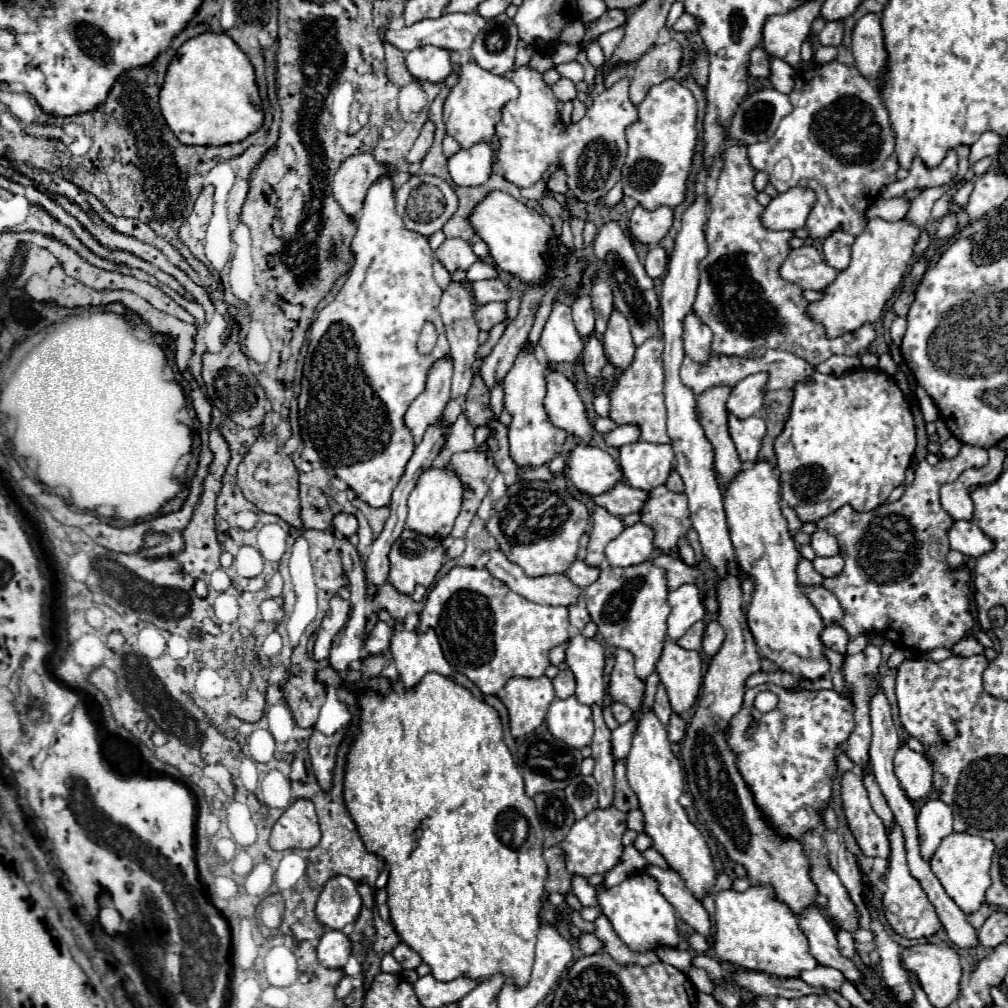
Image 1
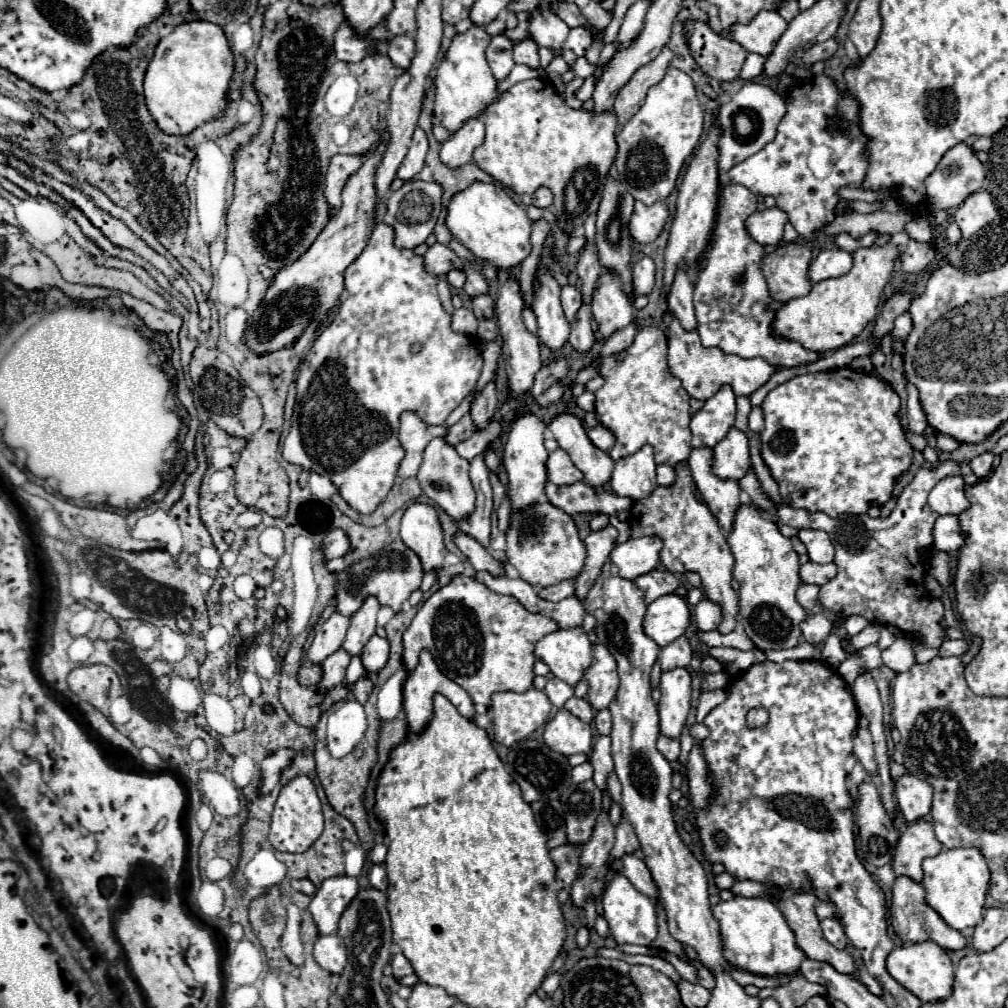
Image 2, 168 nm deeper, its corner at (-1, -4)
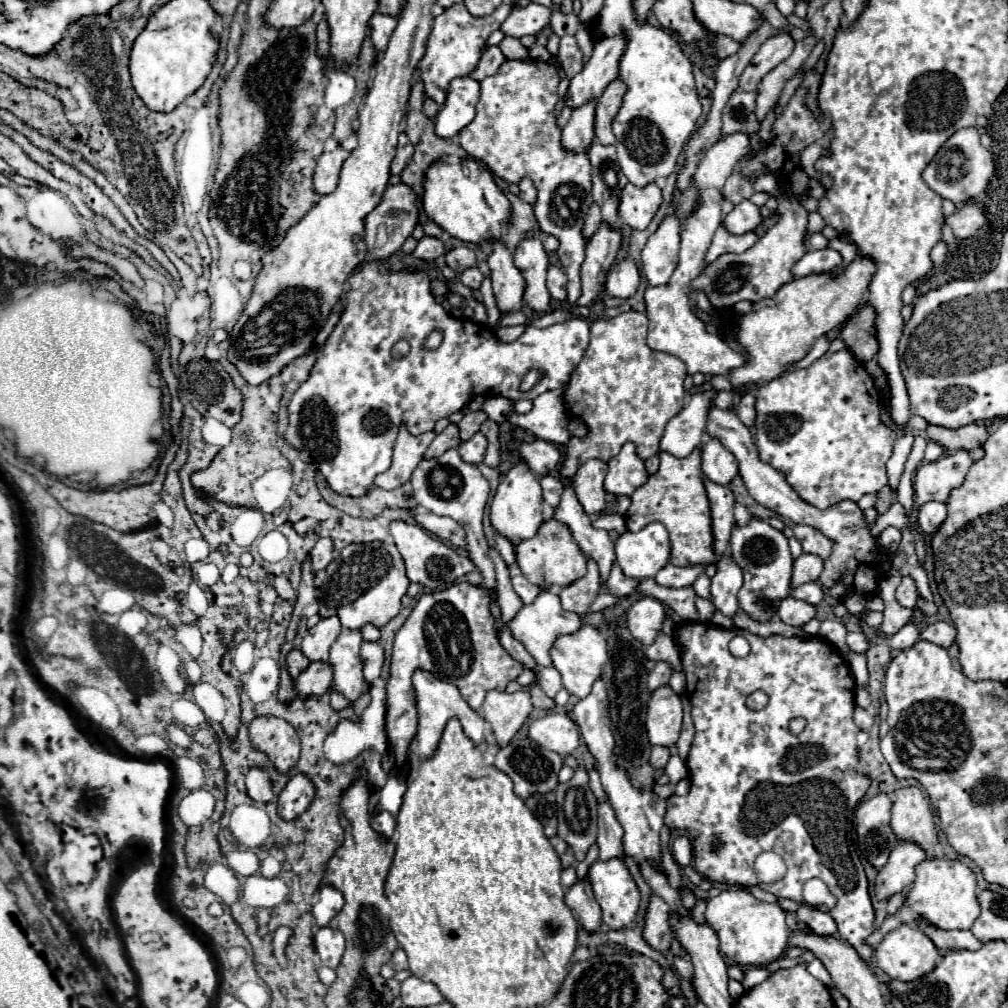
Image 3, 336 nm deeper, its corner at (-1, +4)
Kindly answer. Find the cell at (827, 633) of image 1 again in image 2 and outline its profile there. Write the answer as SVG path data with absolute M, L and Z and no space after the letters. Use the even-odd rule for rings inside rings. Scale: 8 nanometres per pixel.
M813 613L807 617L807 621L801 625L801 631L803 631L803 639L813 643L813 645L821 645L827 641L829 633L833 631L833 625L831 621L821 615L821 613Z

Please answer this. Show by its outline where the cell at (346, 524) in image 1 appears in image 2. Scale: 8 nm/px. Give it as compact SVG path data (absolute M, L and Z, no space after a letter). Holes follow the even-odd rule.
M333 529L331 533L327 533L327 537L321 543L325 557L333 559L333 557L343 557L349 549L349 541L347 541L347 533L343 533L343 529Z

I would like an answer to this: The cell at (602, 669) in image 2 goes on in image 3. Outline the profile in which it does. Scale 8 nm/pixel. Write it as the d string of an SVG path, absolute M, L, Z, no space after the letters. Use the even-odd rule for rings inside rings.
M583 623L575 633L555 639L555 645L551 647L553 669L557 669L561 673L563 687L579 699L589 695L591 685L601 677L601 671L603 671L603 665L607 663L607 659L609 659L609 655L607 655L607 643L605 643L603 635L587 623Z

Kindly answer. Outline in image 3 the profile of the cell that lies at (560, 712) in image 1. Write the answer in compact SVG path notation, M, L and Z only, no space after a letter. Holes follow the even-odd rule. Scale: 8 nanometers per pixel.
M553 711L541 719L535 719L527 733L537 745L543 745L543 749L551 749L559 755L573 753L581 739L575 721L561 711Z

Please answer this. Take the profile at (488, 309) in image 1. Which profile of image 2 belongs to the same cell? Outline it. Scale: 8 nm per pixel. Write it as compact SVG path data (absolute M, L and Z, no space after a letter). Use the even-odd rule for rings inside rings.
M479 295L473 299L473 313L477 319L495 319L495 309L491 309L491 305L495 305L495 299L491 295Z

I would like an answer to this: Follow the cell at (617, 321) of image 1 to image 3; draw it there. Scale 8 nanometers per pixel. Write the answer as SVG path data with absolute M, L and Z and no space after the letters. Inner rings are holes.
M599 225L599 229L587 239L585 261L581 265L581 297L577 305L591 305L593 299L603 291L607 273L615 261L621 243L621 231L609 225Z

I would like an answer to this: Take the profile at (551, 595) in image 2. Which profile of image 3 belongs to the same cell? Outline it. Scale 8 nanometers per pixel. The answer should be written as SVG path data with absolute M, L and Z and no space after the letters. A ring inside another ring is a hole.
M521 573L511 575L511 585L513 585L515 593L521 597L523 603L531 603L531 601L541 593L541 589L535 587L535 585L531 585L531 583L521 575Z

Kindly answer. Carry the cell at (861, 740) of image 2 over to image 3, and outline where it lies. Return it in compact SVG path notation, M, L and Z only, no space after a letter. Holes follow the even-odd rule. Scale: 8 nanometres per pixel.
M855 707L855 711L853 711L853 721L857 723L859 729L867 729L867 727L873 725L873 717L869 715L867 709L861 709L861 707Z

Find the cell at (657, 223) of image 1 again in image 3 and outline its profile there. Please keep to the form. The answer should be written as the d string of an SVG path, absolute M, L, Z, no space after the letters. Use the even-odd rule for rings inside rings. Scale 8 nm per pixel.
M627 183L619 197L619 217L631 229L647 229L659 205L661 189L655 183L645 187L635 187Z

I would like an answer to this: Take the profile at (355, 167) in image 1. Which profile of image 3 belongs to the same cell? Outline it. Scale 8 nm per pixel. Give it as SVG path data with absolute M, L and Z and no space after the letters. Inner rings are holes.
M337 147L329 153L325 151L319 157L315 173L313 173L313 185L319 195L335 191L337 181L339 181L339 173L341 173L341 165L347 159L347 155L349 155L349 151L345 151L343 147Z

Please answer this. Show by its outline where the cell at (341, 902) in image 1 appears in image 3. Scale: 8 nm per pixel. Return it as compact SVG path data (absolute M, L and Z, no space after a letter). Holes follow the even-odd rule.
M323 885L318 892L319 900L312 907L315 921L319 927L327 927L329 921L339 913L344 905L344 897L340 891L331 885Z

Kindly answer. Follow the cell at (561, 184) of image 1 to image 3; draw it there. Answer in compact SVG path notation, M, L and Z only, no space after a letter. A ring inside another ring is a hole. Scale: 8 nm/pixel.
M523 177L523 181L519 181L517 185L519 185L519 197L521 197L525 203L533 205L535 199L537 199L537 189L535 189L533 181L531 181L529 177Z

